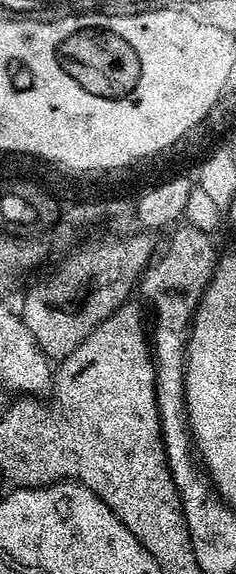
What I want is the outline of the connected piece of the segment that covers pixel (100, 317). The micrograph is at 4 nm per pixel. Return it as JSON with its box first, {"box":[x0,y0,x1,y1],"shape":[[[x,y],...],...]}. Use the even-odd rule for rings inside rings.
{"box":[20,232,156,360],"shape":[[[131,232],[122,240],[104,240],[86,247],[56,268],[53,275],[33,283],[22,302],[20,317],[47,358],[61,360],[69,356],[104,319],[124,305],[133,290],[135,293],[142,271],[156,254],[153,236],[150,232]]]}

